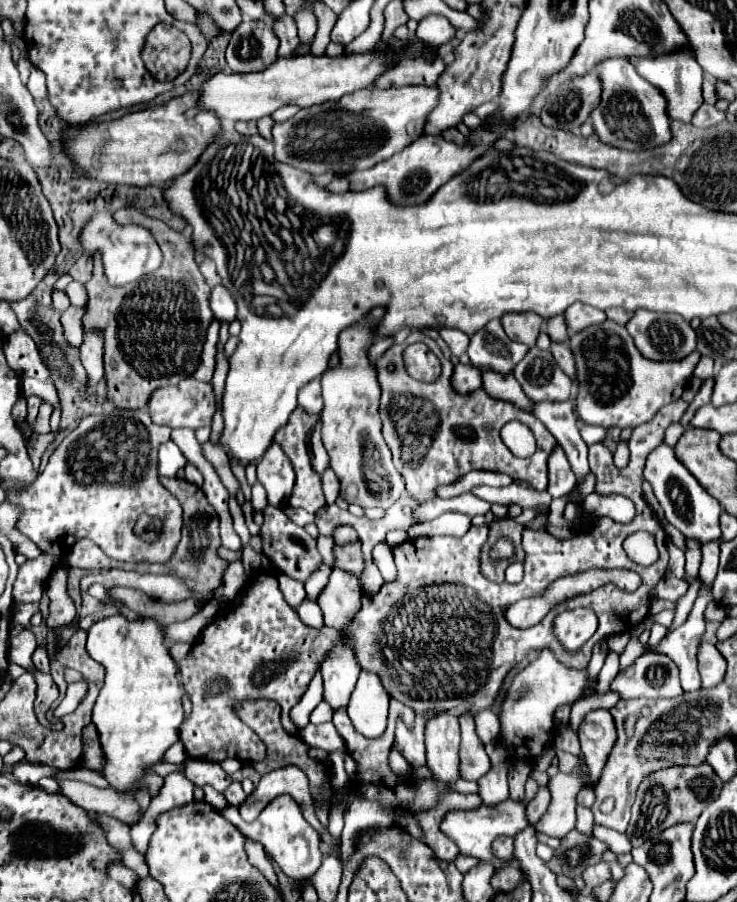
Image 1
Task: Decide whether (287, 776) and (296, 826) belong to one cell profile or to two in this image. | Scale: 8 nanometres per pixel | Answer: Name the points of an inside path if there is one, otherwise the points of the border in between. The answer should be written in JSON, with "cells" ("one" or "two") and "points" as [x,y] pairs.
{"cells":"two","points":[[272,801],[278,795],[291,795],[296,800],[296,803],[300,805],[304,819],[316,830]]}

